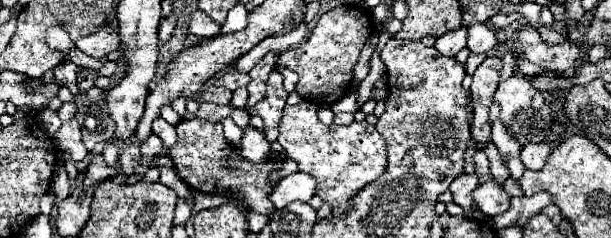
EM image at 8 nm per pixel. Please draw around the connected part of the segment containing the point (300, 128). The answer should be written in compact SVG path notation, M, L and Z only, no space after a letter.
M301 101L297 105L285 105L283 117L279 123L277 141L285 149L287 157L297 161L299 171L305 171L317 179L315 195L333 205L333 215L347 213L347 201L361 191L367 183L373 183L381 177L387 167L385 141L367 121L353 121L351 125L323 125L317 119L315 105Z

